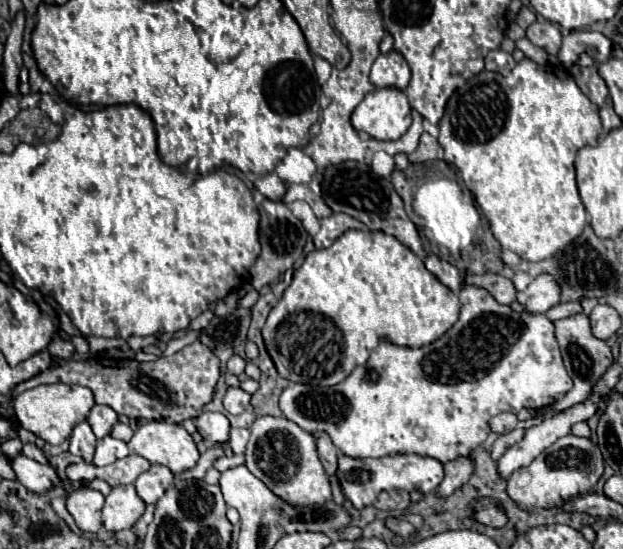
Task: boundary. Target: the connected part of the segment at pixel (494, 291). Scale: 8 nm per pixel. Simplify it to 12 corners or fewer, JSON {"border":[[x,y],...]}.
{"border":[[501,274],[465,276],[485,288],[499,304],[515,300],[515,286]]}

